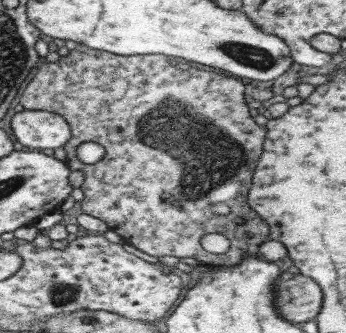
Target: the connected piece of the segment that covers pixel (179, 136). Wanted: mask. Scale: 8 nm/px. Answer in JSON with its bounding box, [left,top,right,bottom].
[20,44,269,266]

